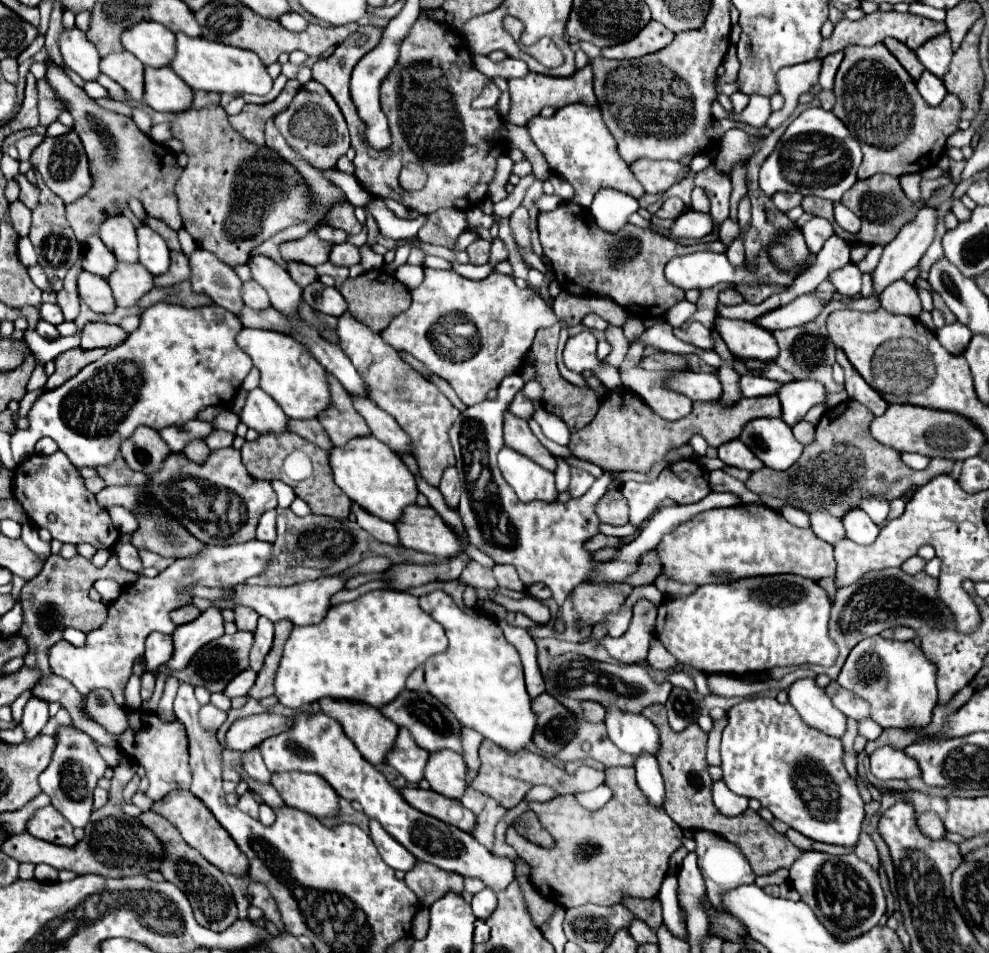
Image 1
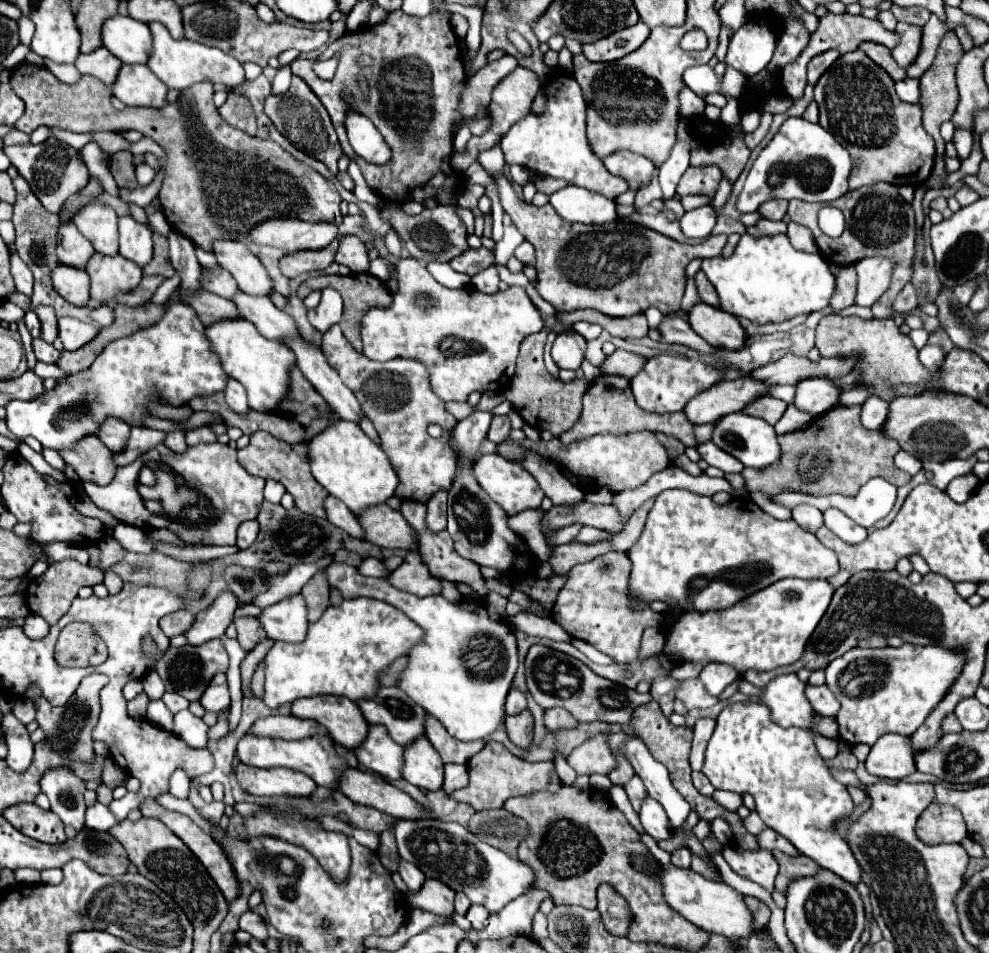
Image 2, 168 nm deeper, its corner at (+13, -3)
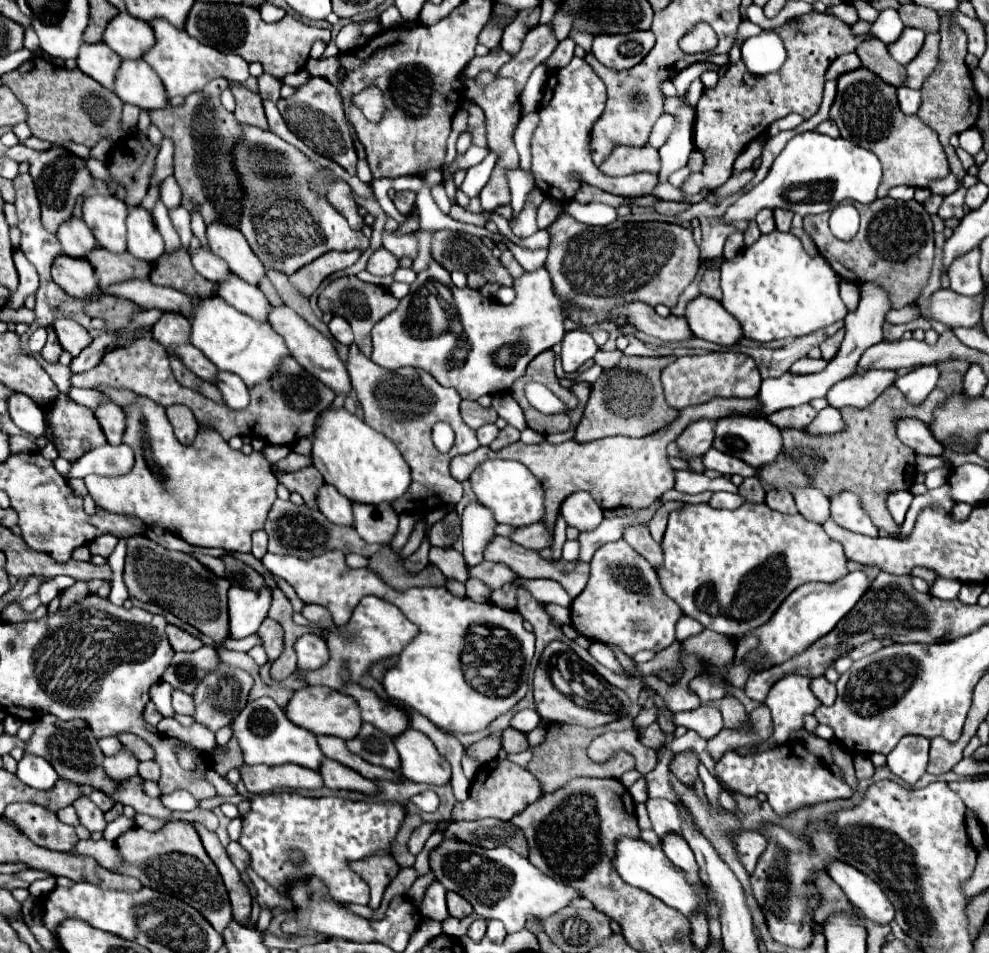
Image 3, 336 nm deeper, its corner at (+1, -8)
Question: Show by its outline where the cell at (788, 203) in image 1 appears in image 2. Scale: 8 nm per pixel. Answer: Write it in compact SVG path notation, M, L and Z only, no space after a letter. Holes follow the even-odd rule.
M767 201L763 203L759 209L757 209L765 219L771 219L771 221L781 221L783 215L787 213L787 201Z

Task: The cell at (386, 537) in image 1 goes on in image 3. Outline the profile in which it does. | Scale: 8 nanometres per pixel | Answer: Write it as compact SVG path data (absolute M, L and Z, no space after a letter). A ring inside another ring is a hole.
M323 484L317 492L317 508L331 520L333 524L341 526L353 526L353 510L351 510L351 500L347 500L343 494L335 490L331 484Z

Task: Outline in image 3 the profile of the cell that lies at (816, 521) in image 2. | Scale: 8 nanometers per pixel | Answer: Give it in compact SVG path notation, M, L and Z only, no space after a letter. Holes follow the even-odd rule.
M791 486L789 492L795 498L799 514L803 514L807 520L823 524L829 518L829 498L823 492L817 492L817 488Z

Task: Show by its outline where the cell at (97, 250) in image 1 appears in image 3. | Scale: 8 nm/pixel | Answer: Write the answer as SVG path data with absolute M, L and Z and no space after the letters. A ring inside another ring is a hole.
M71 216L67 222L59 226L57 238L63 246L63 252L73 258L85 258L87 252L97 248L97 240L93 232L87 228L87 224L81 218Z

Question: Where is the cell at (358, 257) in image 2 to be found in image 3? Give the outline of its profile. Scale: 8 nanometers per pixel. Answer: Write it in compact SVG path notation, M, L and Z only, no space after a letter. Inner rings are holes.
M379 248L377 252L373 252L373 256L367 262L367 272L377 276L393 276L395 268L399 268L399 258L395 258L385 248Z

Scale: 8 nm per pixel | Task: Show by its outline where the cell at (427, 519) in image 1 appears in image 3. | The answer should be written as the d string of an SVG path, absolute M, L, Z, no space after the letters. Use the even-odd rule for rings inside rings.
M353 504L355 530L369 544L389 544L397 532L397 514L391 504Z

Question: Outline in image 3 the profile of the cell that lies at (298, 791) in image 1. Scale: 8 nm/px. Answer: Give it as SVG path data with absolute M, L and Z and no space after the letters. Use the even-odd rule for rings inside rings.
M281 764L281 766L239 766L241 780L247 790L253 794L275 792L275 790L315 790L323 786L319 772L303 768L299 764Z

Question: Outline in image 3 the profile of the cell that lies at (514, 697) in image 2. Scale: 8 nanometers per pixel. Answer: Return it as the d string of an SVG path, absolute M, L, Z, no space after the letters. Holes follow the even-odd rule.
M519 710L513 718L511 718L511 728L523 732L523 734L529 734L531 730L537 728L537 724L541 722L539 714L535 710Z

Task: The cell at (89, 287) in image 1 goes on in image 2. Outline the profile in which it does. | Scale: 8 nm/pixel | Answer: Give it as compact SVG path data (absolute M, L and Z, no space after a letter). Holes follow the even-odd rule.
M59 265L51 273L55 291L69 303L83 307L89 301L89 279L83 269Z

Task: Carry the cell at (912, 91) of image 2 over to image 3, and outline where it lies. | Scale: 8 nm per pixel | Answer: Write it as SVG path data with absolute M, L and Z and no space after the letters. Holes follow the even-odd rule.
M897 88L897 100L899 100L899 108L905 112L905 114L915 114L919 110L919 104L921 104L921 92L919 90L911 90L911 88Z

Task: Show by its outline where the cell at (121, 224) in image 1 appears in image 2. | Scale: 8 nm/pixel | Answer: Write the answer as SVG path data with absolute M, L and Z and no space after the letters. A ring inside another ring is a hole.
M95 199L73 217L73 223L91 241L97 253L115 255L119 251L117 249L117 215L109 205L103 205L99 203L99 199Z

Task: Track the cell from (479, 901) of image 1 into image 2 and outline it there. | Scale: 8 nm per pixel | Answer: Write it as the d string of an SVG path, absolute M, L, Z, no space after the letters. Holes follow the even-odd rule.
M471 905L469 911L465 913L465 917L471 921L473 929L483 929L487 925L487 917L489 917L489 911L483 907L483 905Z

